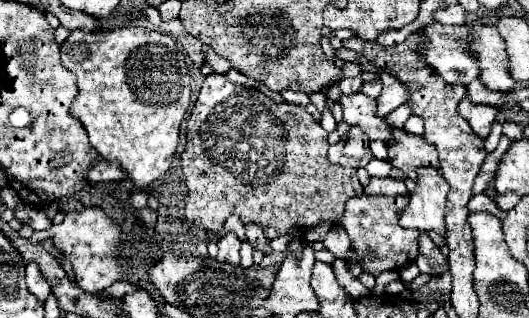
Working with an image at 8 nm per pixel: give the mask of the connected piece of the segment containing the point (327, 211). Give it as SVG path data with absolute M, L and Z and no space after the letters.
M211 73L205 77L205 83L199 91L199 99L195 101L195 107L191 111L190 118L187 122L186 140L179 141L178 148L173 156L171 167L173 163L179 163L181 165L181 179L187 187L187 199L185 199L185 219L195 223L197 227L205 229L205 231L213 231L217 233L223 225L223 221L229 217L229 215L237 215L243 223L259 223L259 227L265 231L265 237L267 239L275 239L275 237L281 237L285 235L291 227L301 227L301 229L311 229L315 227L317 223L325 223L325 221L331 221L331 223L337 223L339 217L343 217L343 209L345 209L345 201L351 199L351 197L357 197L363 193L363 185L359 183L357 179L357 169L353 167L343 167L343 165L333 165L329 159L327 159L327 149L329 149L329 143L327 143L327 131L305 111L305 107L299 107L299 105L293 105L293 103L287 103L287 101L281 101L281 103L275 103L271 97L263 95L259 89L249 89L249 87L243 87L243 85L236 85L227 81L225 75L219 75L219 73Z

